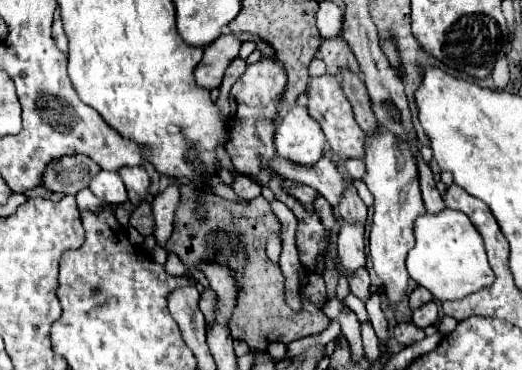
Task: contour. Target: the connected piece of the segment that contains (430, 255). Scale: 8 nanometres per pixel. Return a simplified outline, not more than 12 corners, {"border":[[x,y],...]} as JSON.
{"border":[[461,211],[415,219],[413,281],[435,299],[493,283],[479,231]]}

